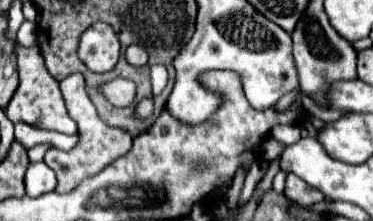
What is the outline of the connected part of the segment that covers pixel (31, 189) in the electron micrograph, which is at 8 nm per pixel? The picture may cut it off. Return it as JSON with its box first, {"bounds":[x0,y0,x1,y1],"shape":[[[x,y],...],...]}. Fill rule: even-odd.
{"bounds":[25,161,57,197],"shape":[[[43,161],[29,163],[29,169],[25,173],[25,191],[29,197],[39,197],[45,193],[51,193],[57,185],[53,169],[49,169]]]}

